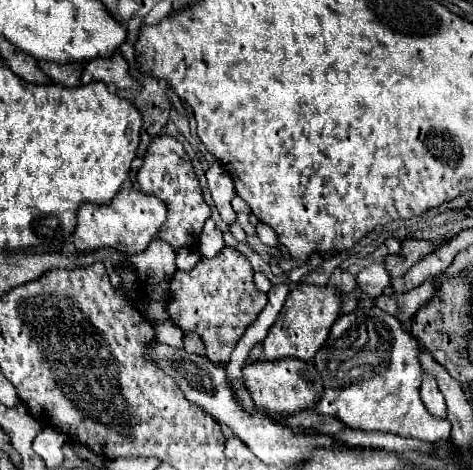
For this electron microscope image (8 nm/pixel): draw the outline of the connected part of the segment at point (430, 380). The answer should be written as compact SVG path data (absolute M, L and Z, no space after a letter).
M423 376L423 382L421 382L421 400L425 404L425 408L437 416L437 418L445 418L447 416L447 410L445 410L445 400L443 400L443 394L439 392L437 384L435 384L435 376Z

